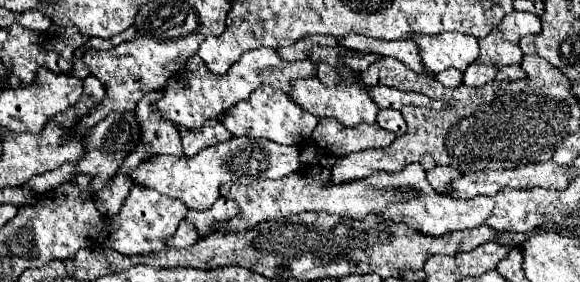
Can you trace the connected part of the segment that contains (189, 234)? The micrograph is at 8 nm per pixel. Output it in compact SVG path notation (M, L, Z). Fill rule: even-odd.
M183 220L177 228L177 232L167 240L169 248L189 248L199 240L199 232L197 228L193 228L193 224L189 224L187 220Z

